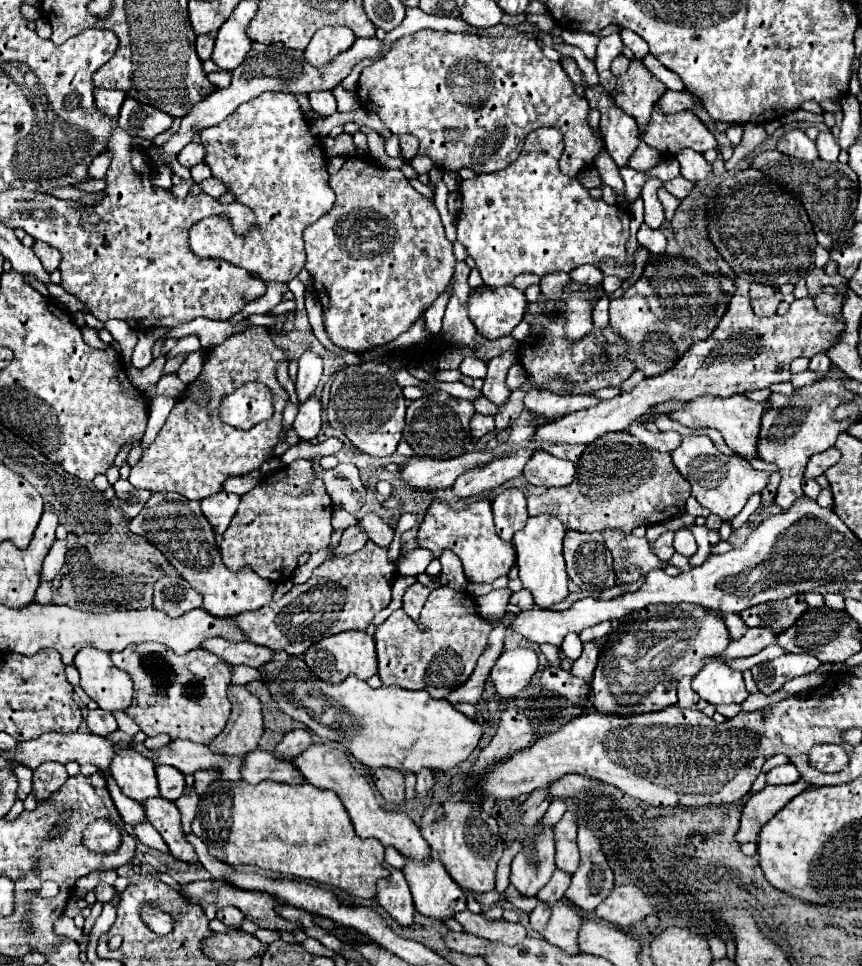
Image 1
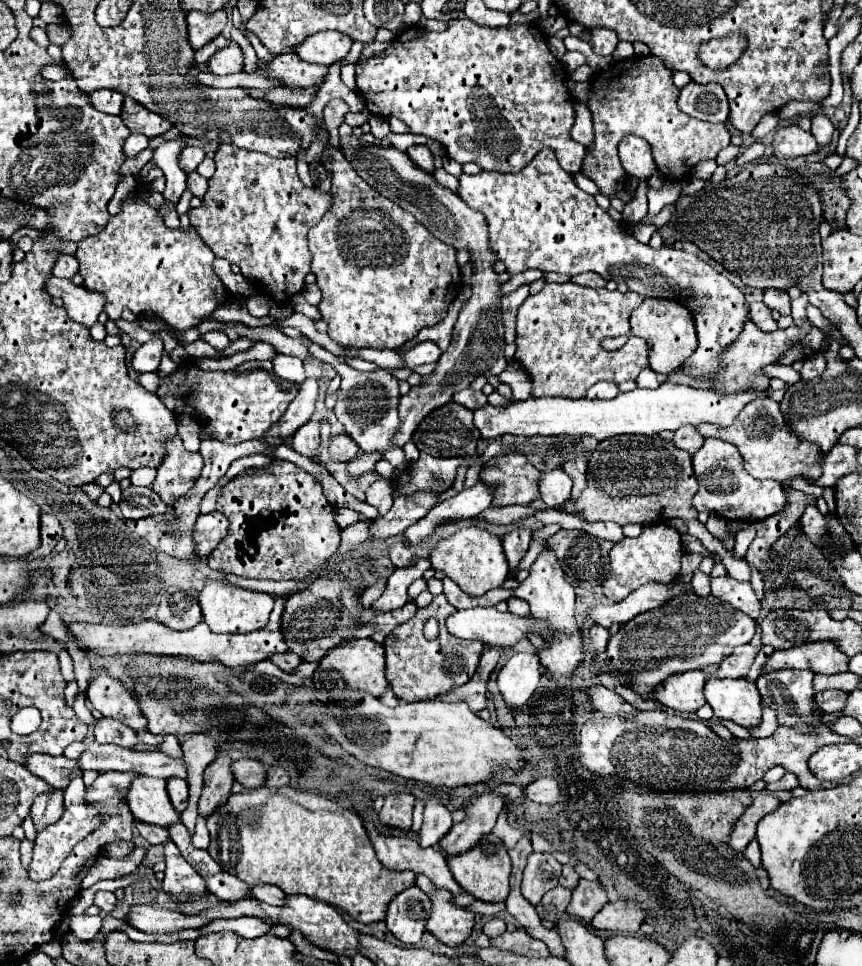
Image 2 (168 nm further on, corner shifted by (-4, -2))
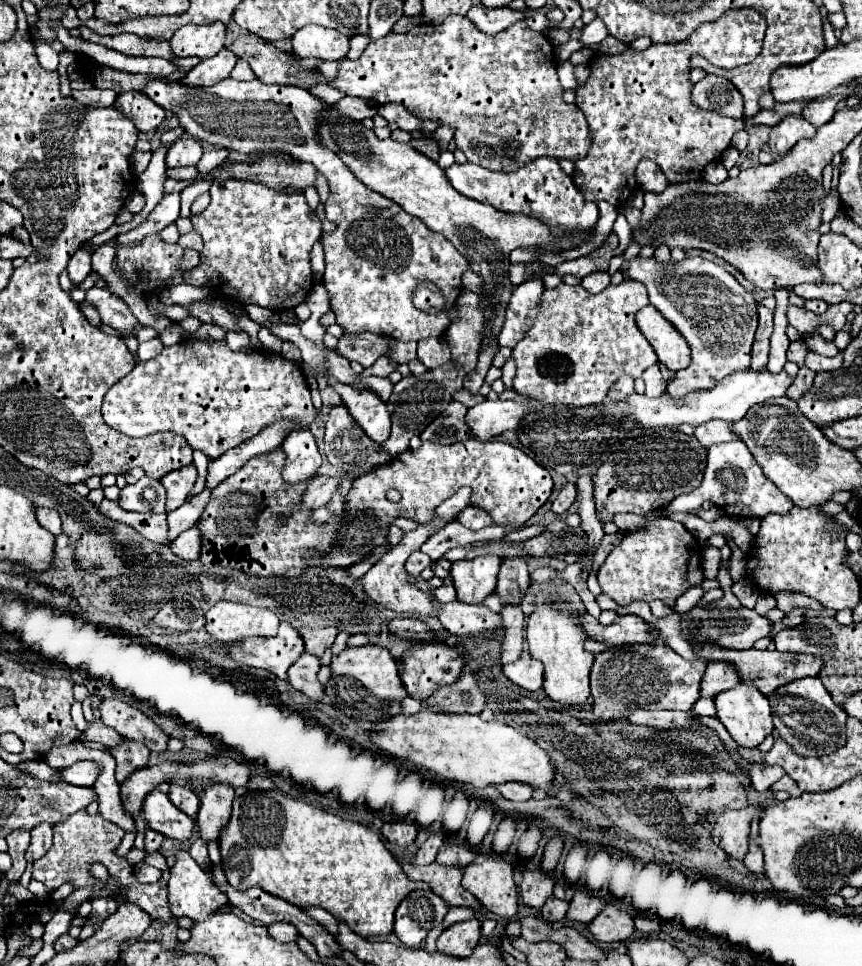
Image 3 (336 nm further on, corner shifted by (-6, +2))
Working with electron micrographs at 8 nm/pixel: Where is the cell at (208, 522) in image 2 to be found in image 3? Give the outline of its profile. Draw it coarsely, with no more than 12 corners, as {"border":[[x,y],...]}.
{"border":[[200,531],[180,533],[170,551],[180,559],[200,557]]}

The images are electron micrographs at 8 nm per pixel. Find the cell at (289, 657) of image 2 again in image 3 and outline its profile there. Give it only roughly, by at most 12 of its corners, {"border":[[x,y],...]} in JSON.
{"border":[[304,653],[288,681],[312,701],[324,699],[320,659]]}

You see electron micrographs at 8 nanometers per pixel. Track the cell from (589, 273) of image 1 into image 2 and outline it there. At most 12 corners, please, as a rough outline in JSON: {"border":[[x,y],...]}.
{"border":[[588,271],[572,277],[576,285],[606,287],[606,279]]}

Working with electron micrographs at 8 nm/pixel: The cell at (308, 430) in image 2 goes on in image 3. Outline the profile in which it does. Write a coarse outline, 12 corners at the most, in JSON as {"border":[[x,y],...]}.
{"border":[[308,429],[282,443],[286,483],[312,479],[322,463]]}

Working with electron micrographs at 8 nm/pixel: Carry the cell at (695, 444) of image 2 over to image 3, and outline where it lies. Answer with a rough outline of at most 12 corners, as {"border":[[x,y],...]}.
{"border":[[708,421],[696,427],[696,439],[710,447],[734,441],[730,421]]}

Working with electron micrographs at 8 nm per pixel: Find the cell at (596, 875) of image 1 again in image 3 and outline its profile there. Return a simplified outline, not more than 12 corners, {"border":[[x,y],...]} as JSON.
{"border":[[576,889],[566,917],[590,923],[604,901]]}

